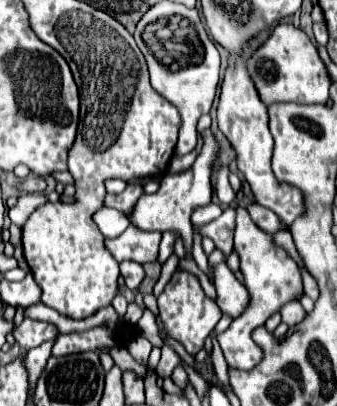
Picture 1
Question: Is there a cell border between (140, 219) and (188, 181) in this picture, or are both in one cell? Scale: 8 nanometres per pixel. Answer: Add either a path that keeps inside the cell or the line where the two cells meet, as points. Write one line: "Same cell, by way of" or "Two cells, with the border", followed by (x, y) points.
Same cell, by way of (163, 199)

